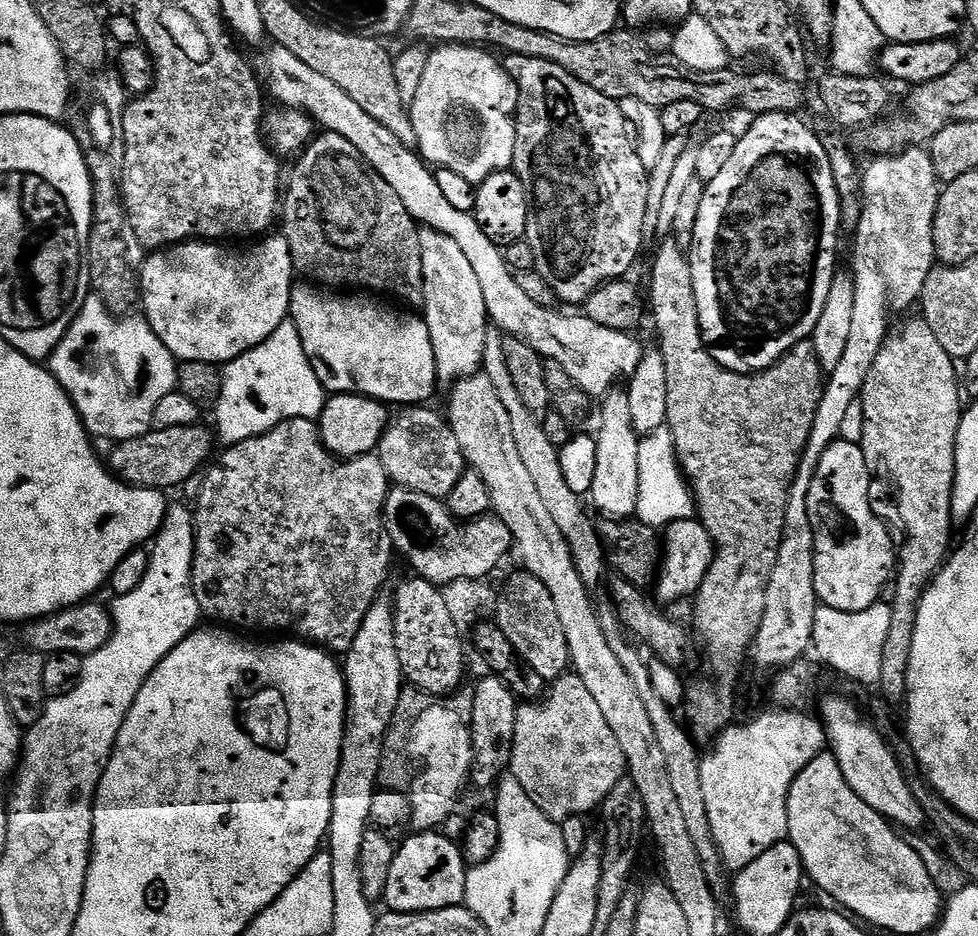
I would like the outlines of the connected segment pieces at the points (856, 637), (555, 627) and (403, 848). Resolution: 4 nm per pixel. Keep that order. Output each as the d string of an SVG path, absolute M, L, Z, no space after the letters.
M877 602L866 610L844 612L819 605L814 616L813 649L834 670L860 683L879 683L882 648L890 630L892 608L889 603Z
M519 570L501 589L494 607L494 622L510 640L510 646L531 671L542 674L546 682L557 680L569 671L568 647L550 590L526 570Z
M436 830L412 834L397 847L382 897L391 911L433 912L443 908L459 908L464 904L468 868L460 853L459 843L440 834Z

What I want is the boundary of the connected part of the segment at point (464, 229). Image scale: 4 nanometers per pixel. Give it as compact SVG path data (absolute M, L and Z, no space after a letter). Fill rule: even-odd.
M273 43L271 47L263 49L265 52L260 60L260 68L258 64L258 76L266 85L267 95L271 99L273 96L277 105L297 108L306 113L319 127L321 124L325 128L321 128L325 133L354 146L360 157L379 176L386 178L390 186L394 186L394 194L402 198L402 206L410 210L415 220L424 228L432 228L458 242L462 254L470 258L470 267L482 286L488 319L501 333L516 336L534 346L534 350L544 360L558 362L562 370L566 370L566 374L570 374L570 378L574 378L578 387L590 397L603 398L608 395L617 387L616 379L620 375L632 377L645 353L645 349L640 348L639 342L635 340L635 335L606 330L606 326L590 322L590 318L583 314L559 316L552 308L538 306L538 302L534 302L534 298L530 298L530 294L518 286L512 269L504 261L501 245L486 238L472 212L463 212L450 206L450 201L438 187L433 169L413 149L394 138L394 134L390 134L382 122L374 122L374 118L370 118L370 114L366 114L366 110L362 110L362 106L358 106L358 102L354 102L346 90L334 86L334 82L318 74L318 70L306 66L302 58L290 54L286 46Z

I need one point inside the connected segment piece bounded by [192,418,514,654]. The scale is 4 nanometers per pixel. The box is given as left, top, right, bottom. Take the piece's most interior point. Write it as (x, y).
(289, 538)

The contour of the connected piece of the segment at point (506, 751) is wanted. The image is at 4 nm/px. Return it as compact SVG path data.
M488 674L485 680L476 684L476 693L472 696L472 770L471 783L480 788L495 789L504 779L512 763L512 743L516 729L516 710L518 698L509 690L507 684L495 674Z

